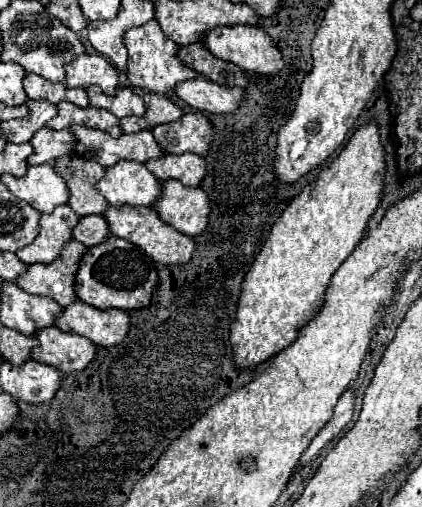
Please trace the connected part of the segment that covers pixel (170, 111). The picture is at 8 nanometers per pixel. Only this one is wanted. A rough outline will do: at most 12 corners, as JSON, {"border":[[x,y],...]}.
{"border":[[146,93],[146,115],[122,119],[124,133],[178,121],[184,111],[168,97]]}

